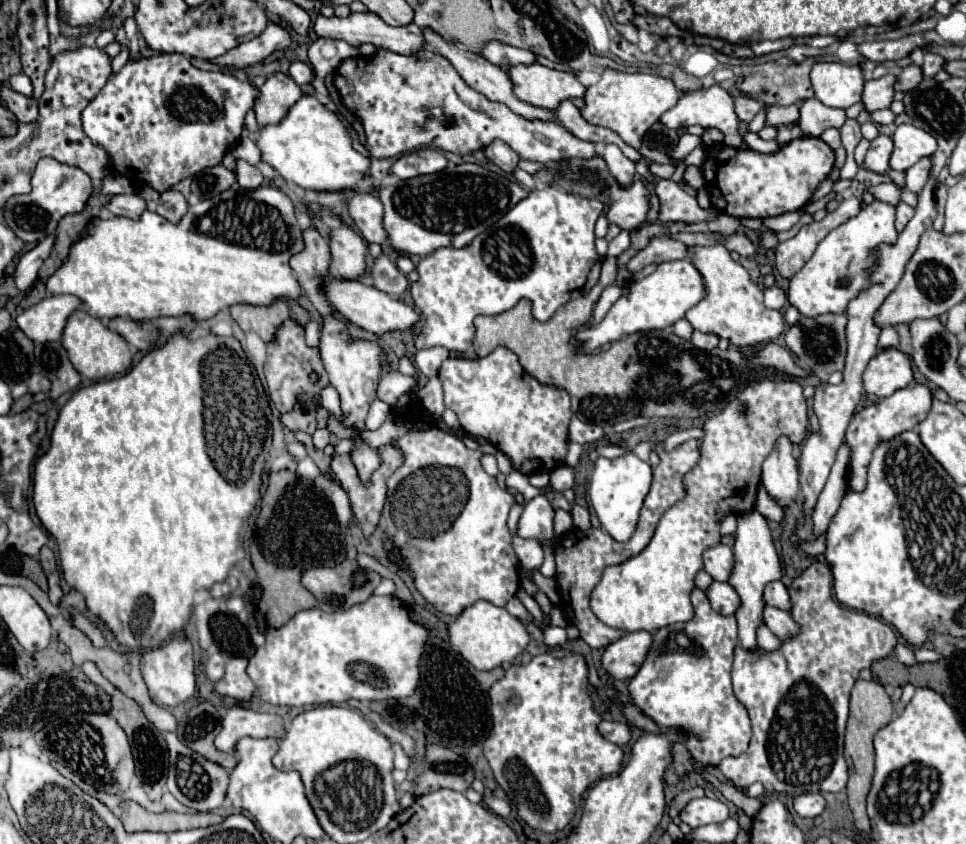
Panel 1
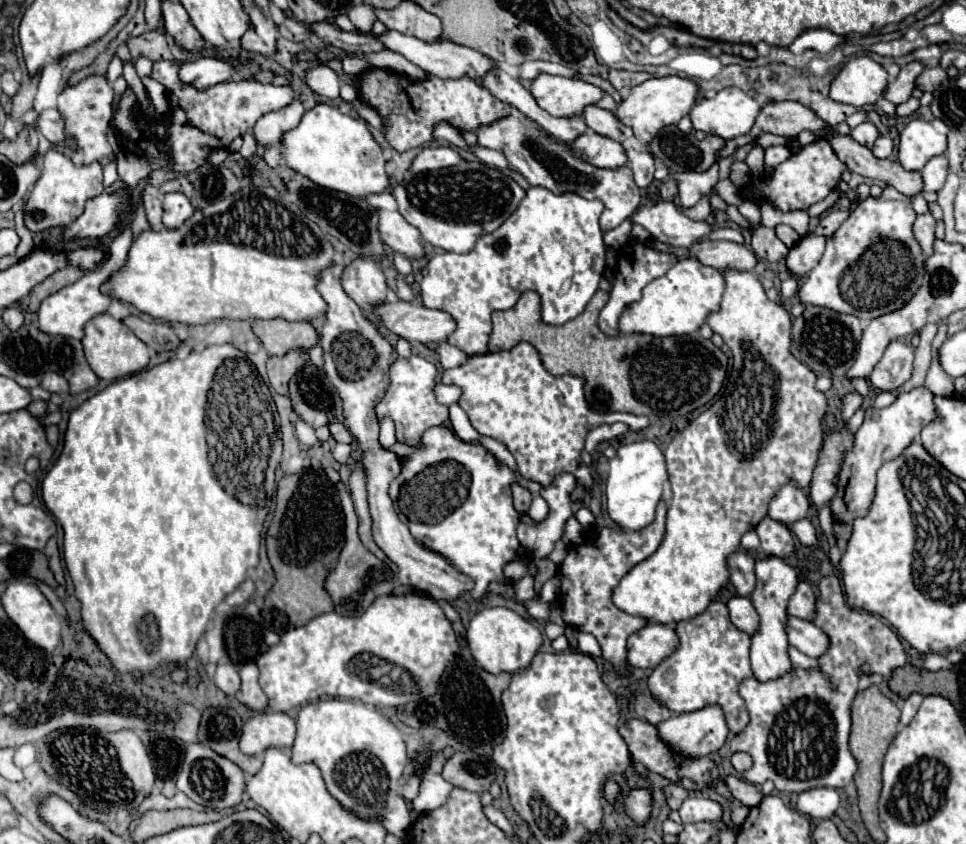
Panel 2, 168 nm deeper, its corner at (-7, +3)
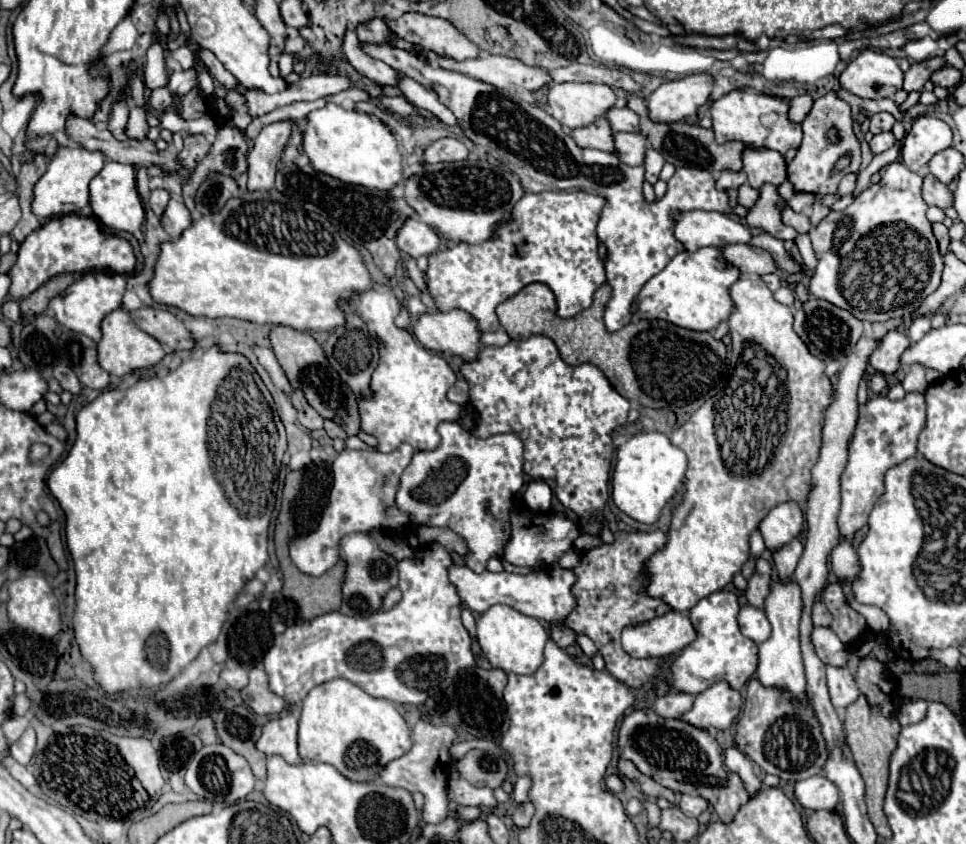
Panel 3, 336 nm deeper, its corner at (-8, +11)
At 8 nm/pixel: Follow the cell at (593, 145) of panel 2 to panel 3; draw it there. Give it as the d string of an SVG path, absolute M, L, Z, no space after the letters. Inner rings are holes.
M615 133L617 155L627 165L643 165L647 137L643 133Z

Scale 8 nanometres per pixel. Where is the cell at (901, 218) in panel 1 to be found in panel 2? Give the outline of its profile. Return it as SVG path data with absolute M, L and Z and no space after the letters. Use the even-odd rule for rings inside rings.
M924 213L924 215L918 215L914 225L912 225L912 231L914 231L914 237L916 241L920 243L922 247L922 253L924 255L932 255L932 241L934 241L934 217L932 213Z

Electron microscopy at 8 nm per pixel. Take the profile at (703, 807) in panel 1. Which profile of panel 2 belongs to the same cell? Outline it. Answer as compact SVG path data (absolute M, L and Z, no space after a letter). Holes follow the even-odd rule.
M692 793L680 807L682 823L698 823L698 821L714 821L722 817L722 805L718 801L712 801L708 797L702 797L700 793Z

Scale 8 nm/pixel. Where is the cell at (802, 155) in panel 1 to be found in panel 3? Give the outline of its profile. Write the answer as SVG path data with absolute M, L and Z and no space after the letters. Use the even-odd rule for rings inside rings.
M829 91L827 95L823 95L821 99L817 99L813 103L813 109L803 119L803 123L807 123L807 127L803 125L803 141L801 141L801 145L797 149L797 155L793 157L793 161L787 167L787 177L795 185L795 191L813 193L813 195L835 193L841 177L847 175L847 173L857 173L859 165L861 165L861 145L859 145L859 141L857 141L857 137L853 133L851 105L847 101L843 101L841 97L837 97L835 91ZM831 127L837 127L837 133L839 133L837 143L831 143L827 139ZM845 153L851 155L851 165L845 171L841 171L837 175L831 175L831 169L833 169L835 161Z

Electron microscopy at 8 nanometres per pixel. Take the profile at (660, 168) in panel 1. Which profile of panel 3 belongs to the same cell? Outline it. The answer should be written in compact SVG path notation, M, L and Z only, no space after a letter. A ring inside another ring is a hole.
M709 73L689 75L663 83L647 97L649 117L659 123L675 123L695 115L713 93L713 77Z

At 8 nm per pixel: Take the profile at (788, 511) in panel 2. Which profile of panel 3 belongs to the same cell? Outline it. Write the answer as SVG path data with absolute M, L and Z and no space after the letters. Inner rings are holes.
M793 501L777 505L759 525L765 547L769 551L781 549L781 545L793 541L793 537L797 537L801 529L803 529L803 511Z

